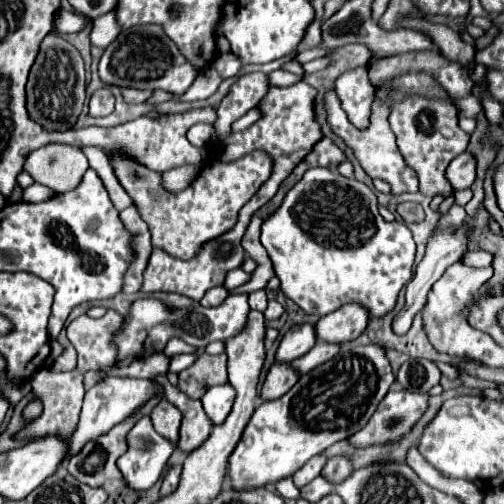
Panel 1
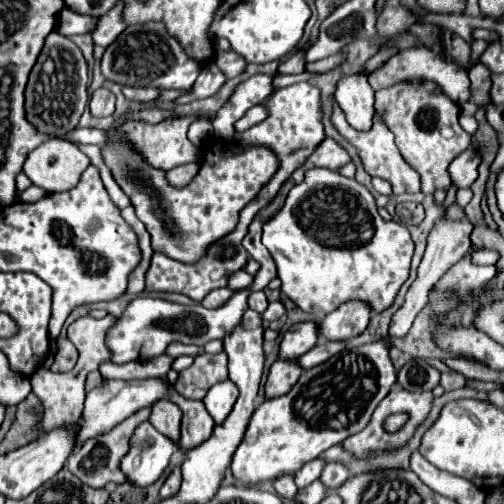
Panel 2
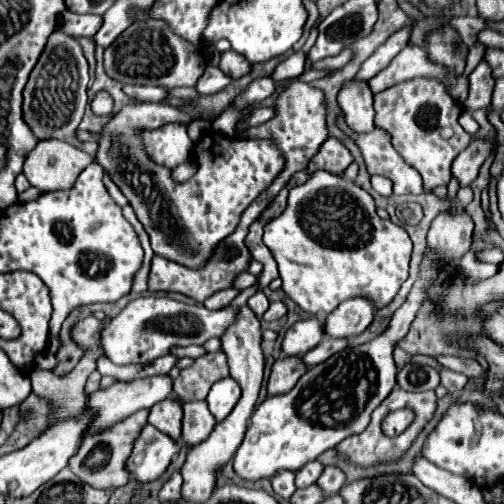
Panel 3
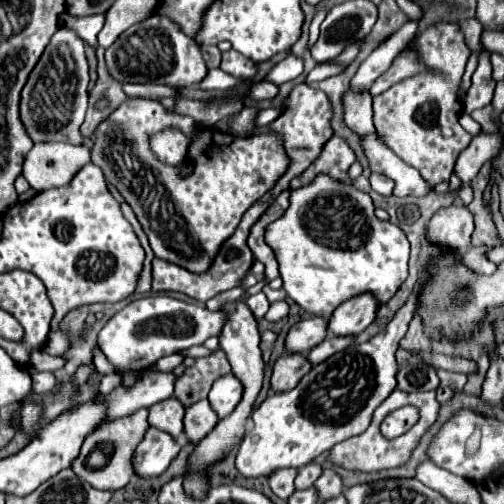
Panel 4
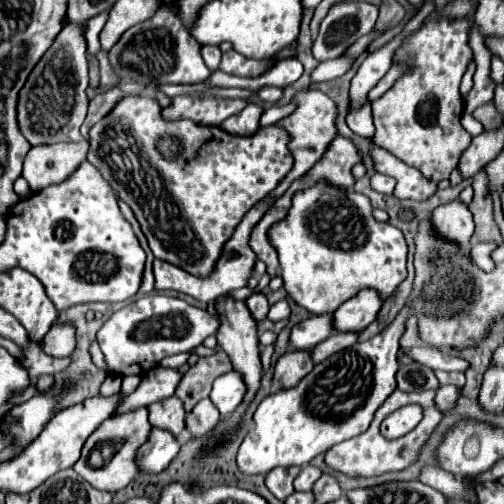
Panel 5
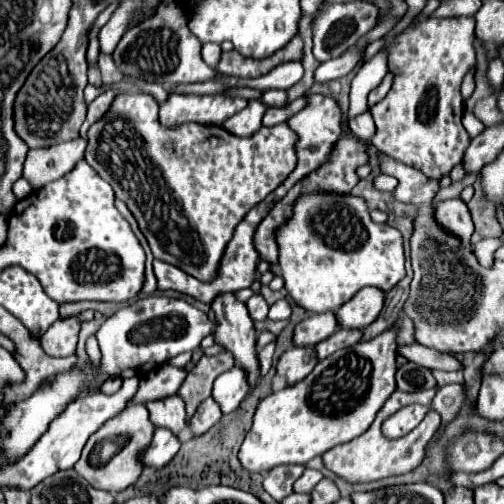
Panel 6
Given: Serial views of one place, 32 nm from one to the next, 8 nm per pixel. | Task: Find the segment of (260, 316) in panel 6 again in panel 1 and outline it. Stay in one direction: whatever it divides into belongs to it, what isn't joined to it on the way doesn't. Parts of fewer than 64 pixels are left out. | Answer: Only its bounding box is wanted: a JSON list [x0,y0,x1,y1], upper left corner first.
[248,290,266,312]

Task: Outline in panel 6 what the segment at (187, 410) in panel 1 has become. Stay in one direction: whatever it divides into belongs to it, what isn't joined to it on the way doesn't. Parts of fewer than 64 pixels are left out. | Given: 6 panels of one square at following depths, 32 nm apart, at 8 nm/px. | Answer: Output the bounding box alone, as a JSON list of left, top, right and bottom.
[188,398,222,436]

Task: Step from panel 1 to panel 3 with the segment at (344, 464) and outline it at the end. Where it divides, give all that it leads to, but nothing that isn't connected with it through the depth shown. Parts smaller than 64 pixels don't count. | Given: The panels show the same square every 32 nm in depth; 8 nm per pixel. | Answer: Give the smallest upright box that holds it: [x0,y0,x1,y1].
[318,466,346,496]

